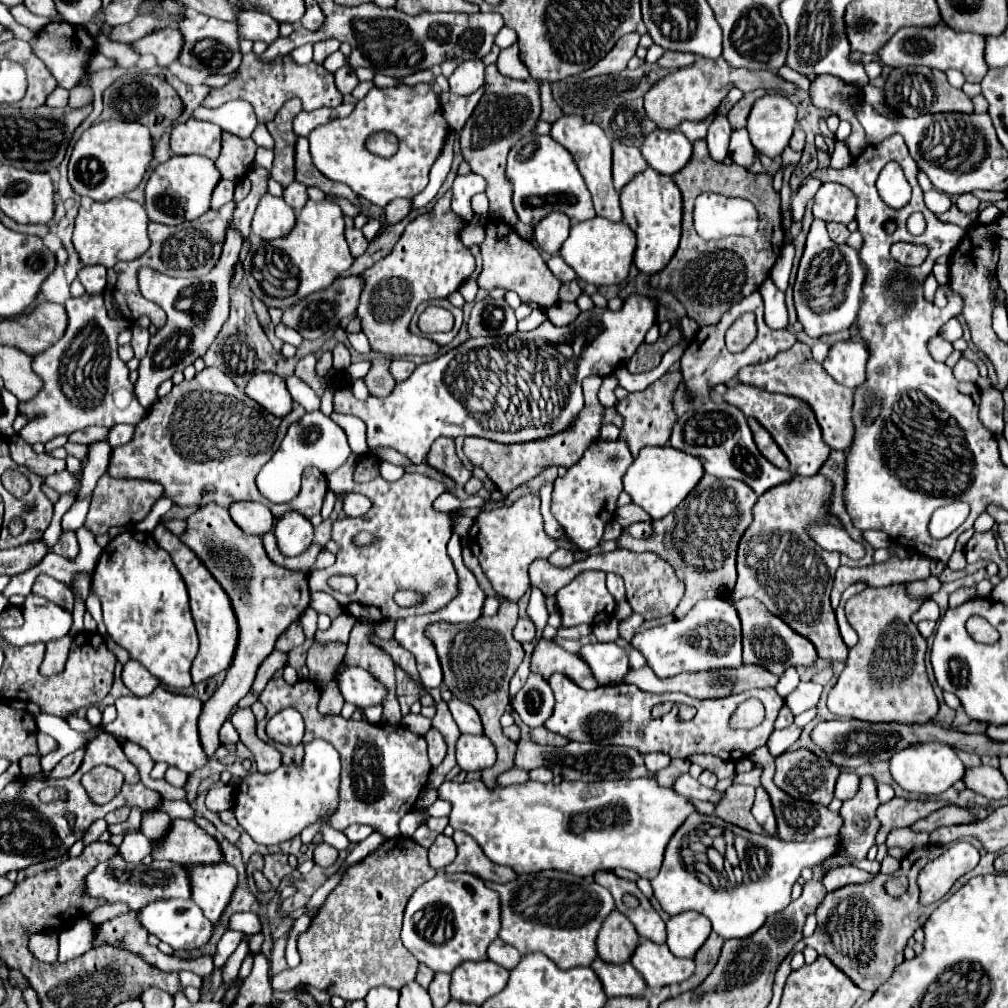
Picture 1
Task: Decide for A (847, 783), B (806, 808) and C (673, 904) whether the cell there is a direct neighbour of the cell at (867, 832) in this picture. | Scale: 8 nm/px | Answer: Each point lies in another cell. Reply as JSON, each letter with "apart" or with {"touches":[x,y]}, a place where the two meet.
{"A":{"touches":[855,792]},"B":{"touches":[842,818]},"C":{"touches":[842,841]}}

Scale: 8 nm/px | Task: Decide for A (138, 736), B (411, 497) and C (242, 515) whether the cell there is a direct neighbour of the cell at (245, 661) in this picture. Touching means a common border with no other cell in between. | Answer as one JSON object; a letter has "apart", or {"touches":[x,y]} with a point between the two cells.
{"A":{"touches":[198,733]},"B":{"touches":[308,583]},"C":{"touches":[240,527]}}

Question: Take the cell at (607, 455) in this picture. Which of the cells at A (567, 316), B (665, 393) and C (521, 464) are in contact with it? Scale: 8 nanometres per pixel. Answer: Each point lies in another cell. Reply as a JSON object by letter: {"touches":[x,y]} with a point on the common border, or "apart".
{"A":"apart","B":{"touches":[627,446]},"C":{"touches":[579,458]}}

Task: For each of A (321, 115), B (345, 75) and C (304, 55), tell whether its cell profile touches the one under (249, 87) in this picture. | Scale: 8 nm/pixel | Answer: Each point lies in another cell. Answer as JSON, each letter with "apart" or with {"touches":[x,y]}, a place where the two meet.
{"A":{"touches":[317,108]},"B":{"touches":[335,85]},"C":{"touches":[299,63]}}

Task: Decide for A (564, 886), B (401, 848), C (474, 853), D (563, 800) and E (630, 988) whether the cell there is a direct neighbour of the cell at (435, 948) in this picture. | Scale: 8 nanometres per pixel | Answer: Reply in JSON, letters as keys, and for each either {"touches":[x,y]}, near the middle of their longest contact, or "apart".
{"A":{"touches":[499,907]},"B":{"touches":[403,916]},"C":{"touches":[465,872]},"D":"apart","E":"apart"}

